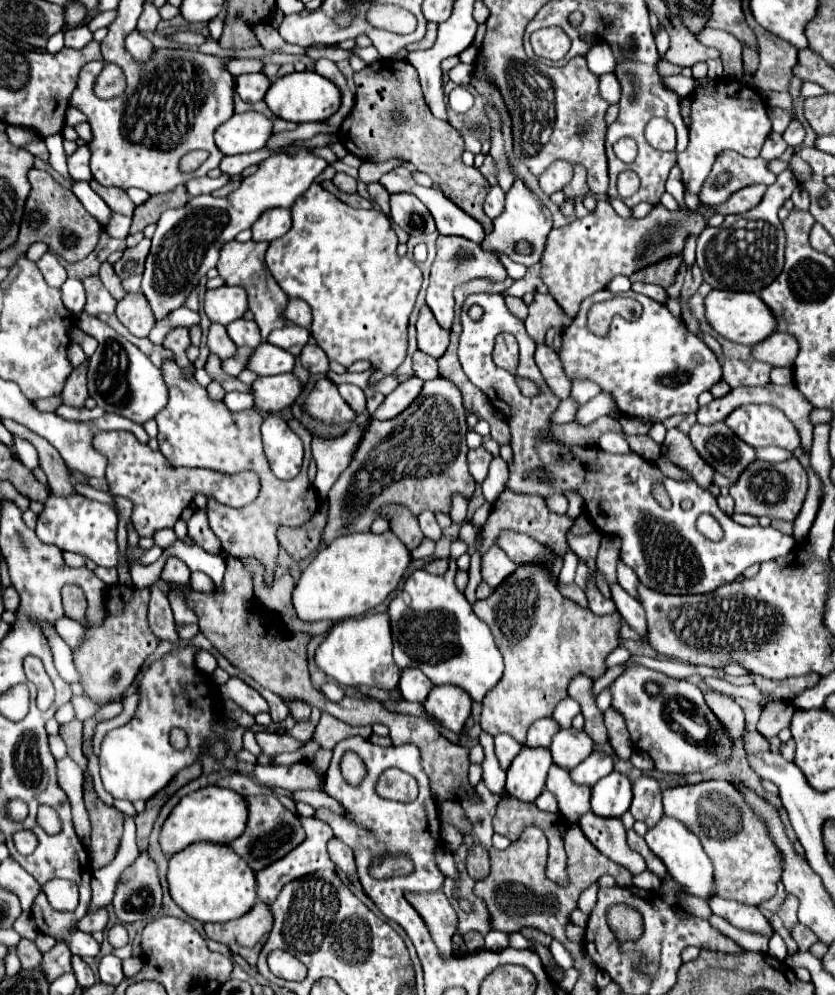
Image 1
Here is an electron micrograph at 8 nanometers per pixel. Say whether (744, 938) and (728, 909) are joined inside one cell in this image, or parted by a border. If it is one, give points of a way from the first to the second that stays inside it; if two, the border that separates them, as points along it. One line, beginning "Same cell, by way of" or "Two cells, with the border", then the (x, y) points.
Two cells, with the border (713, 915), (724, 918), (724, 920), (730, 922), (732, 926), (736, 926), (736, 928), (761, 932), (771, 936)

